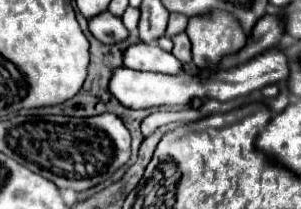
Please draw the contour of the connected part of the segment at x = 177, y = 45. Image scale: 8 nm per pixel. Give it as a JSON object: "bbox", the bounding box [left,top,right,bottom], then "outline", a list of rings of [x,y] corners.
{"bbox":[172,33,192,63],"outline":[[[180,33],[172,41],[174,41],[172,55],[176,55],[178,61],[182,61],[182,63],[190,63],[192,61],[192,53],[190,53],[190,39],[188,39],[188,35]]]}

